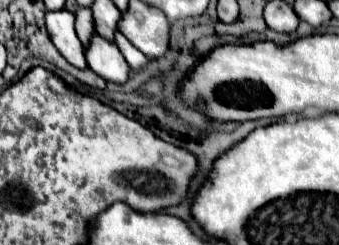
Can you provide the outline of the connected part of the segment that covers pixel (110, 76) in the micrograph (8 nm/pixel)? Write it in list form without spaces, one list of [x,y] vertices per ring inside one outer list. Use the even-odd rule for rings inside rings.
[[[93,37],[93,47],[85,51],[87,65],[97,75],[105,77],[111,83],[125,83],[129,79],[129,65],[115,43],[103,41],[103,37]]]

